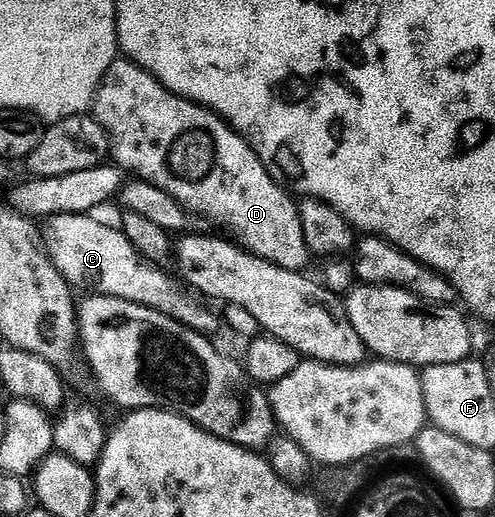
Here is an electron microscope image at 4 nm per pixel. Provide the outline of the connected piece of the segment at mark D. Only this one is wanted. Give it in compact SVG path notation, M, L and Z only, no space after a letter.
M118 57L110 69L106 69L100 90L96 92L94 118L108 130L108 137L112 140L110 155L121 171L129 176L134 175L132 177L139 182L162 189L177 199L185 211L194 215L206 215L226 227L232 227L237 235L235 238L253 255L287 271L305 270L310 252L306 237L302 237L297 200L288 199L289 192L276 183L274 177L270 177L252 145L236 134L219 115L210 113L201 104L166 90L149 71L142 70L131 59Z

